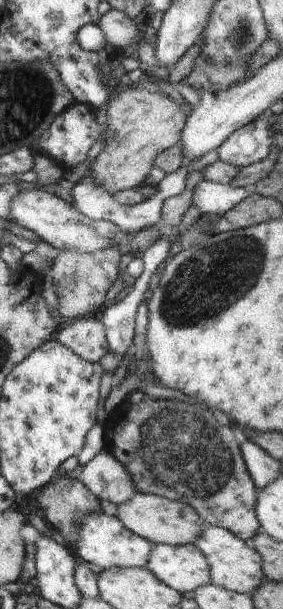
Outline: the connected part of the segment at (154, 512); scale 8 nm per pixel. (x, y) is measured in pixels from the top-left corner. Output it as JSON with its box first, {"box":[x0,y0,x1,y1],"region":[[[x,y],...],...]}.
{"box":[117,492,205,545],"region":[[[136,492],[129,502],[117,506],[117,518],[125,528],[129,529],[129,532],[134,532],[151,544],[194,545],[205,528],[205,522],[191,506],[151,493]]]}

